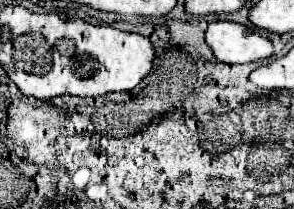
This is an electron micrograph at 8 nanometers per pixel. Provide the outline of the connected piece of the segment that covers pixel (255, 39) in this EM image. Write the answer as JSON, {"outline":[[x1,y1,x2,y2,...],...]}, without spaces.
{"outline":[[213,21,205,33,207,45,221,63,251,63,273,55,273,43,235,21]]}

